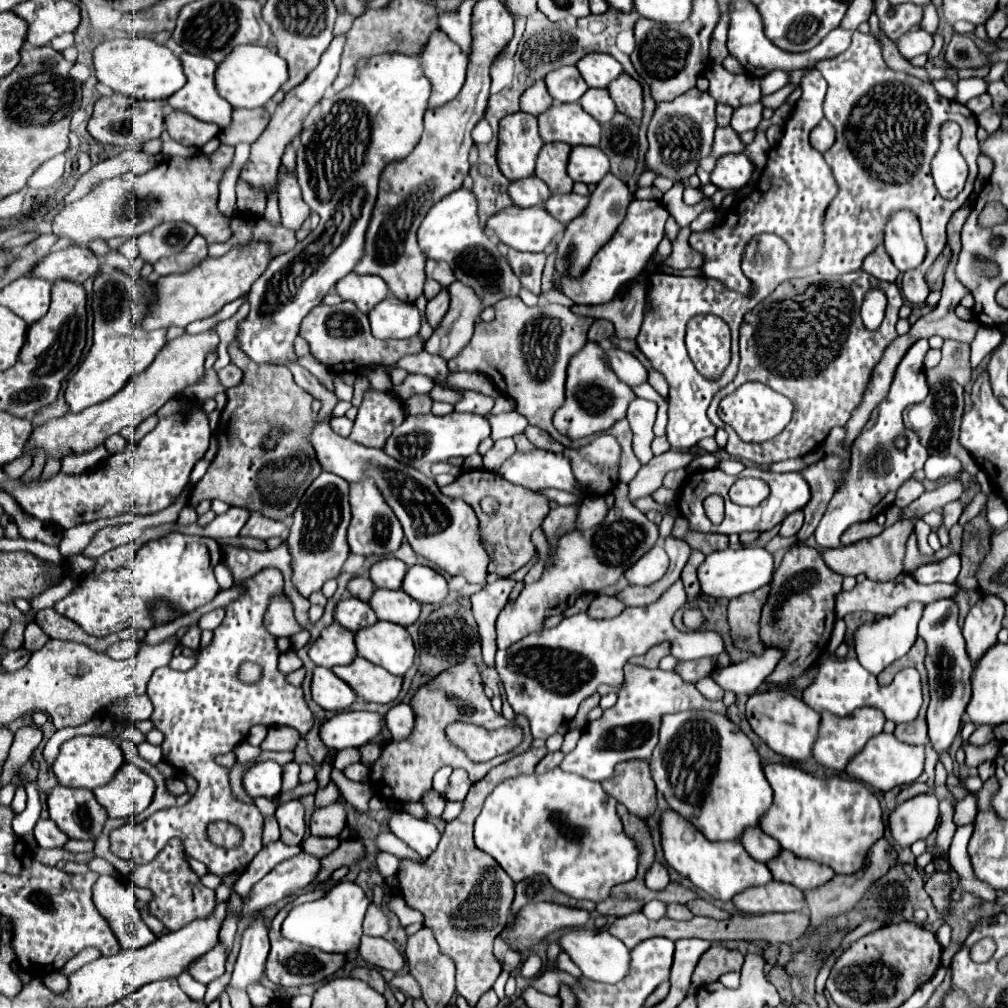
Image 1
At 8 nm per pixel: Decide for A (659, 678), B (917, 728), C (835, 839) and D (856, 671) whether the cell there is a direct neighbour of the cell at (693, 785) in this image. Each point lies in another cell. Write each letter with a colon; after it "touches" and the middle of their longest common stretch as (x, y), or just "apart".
A: touches (678, 712)
B: apart
C: touches (771, 790)
D: apart

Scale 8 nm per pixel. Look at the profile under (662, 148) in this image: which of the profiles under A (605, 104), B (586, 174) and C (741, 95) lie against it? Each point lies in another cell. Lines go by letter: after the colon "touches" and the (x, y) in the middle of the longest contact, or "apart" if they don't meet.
A: apart
B: apart
C: touches (712, 96)

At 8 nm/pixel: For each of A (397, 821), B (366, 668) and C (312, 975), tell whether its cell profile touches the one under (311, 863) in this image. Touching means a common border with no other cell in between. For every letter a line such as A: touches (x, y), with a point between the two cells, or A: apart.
A: apart
B: apart
C: touches (297, 893)

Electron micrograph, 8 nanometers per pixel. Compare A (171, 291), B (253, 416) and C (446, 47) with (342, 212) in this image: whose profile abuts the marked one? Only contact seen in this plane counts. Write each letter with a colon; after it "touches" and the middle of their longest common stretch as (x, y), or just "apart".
A: touches (259, 276)
B: touches (252, 358)
C: touches (427, 80)

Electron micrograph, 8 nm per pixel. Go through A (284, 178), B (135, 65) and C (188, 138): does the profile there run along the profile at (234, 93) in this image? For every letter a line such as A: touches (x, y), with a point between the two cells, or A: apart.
A: apart
B: apart
C: apart

